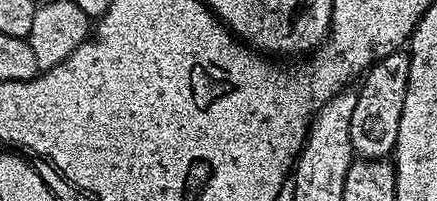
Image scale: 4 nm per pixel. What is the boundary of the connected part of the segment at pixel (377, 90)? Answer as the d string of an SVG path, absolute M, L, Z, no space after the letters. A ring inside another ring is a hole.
M398 50L373 63L366 71L358 87L356 108L349 121L350 142L354 154L361 160L383 160L394 150L399 134L400 115L403 114L407 94L410 57L405 50ZM362 84L362 85L361 85Z

